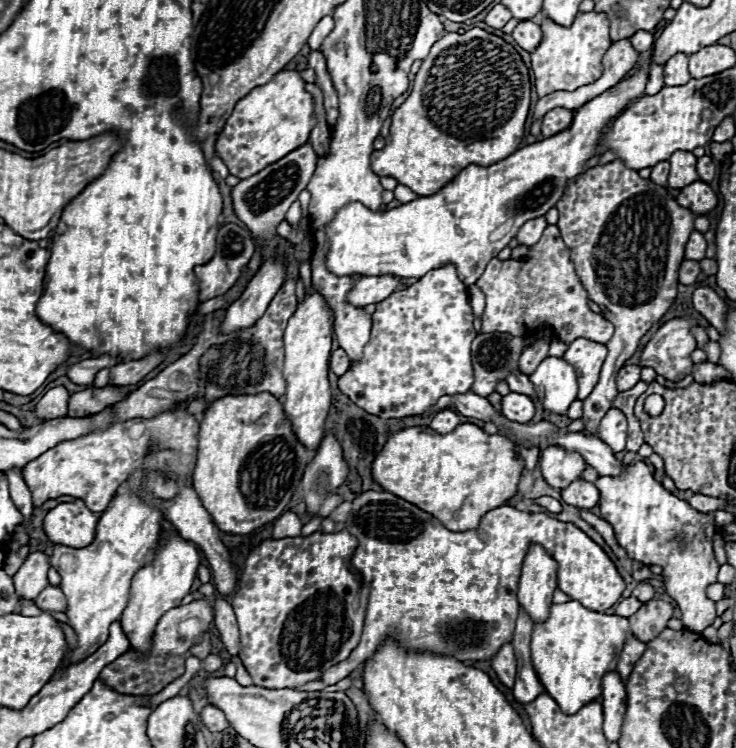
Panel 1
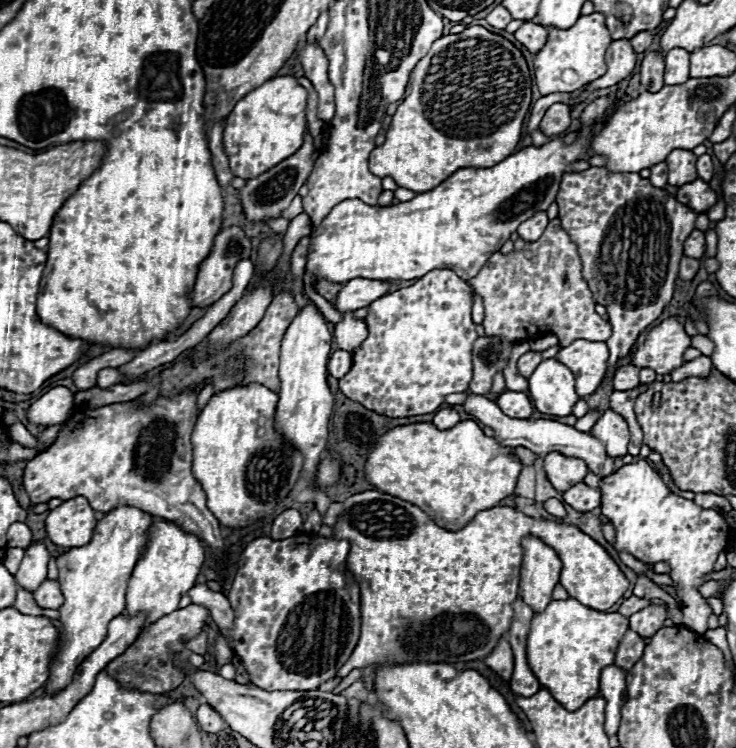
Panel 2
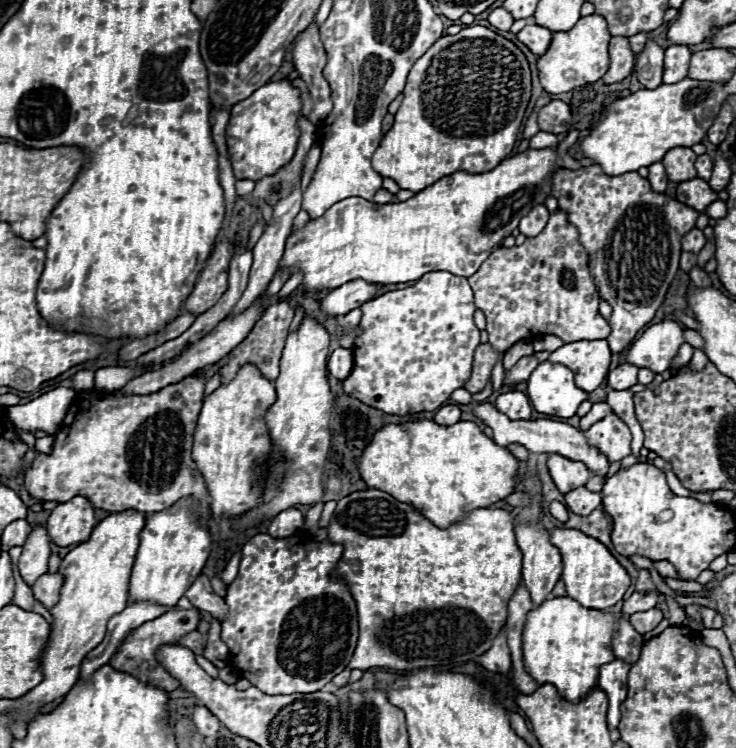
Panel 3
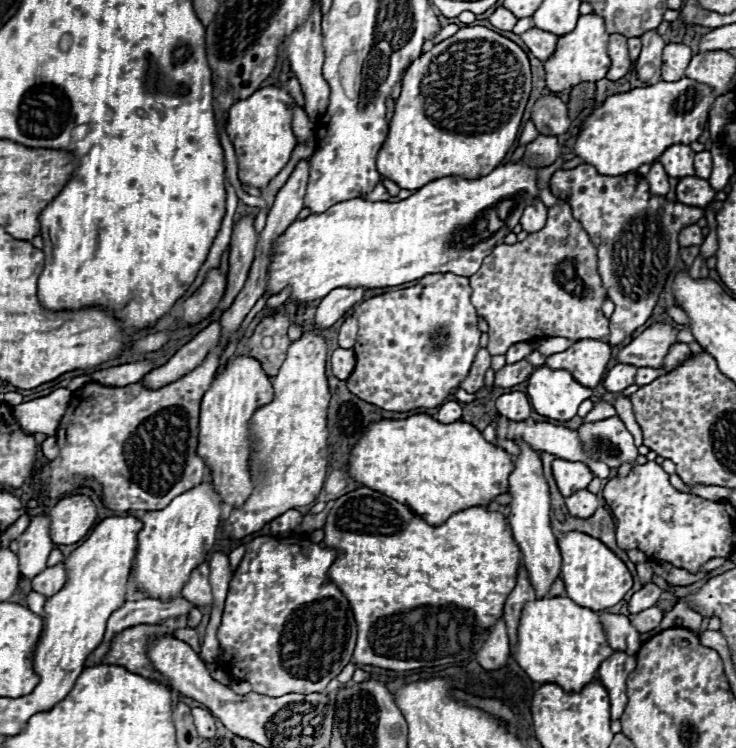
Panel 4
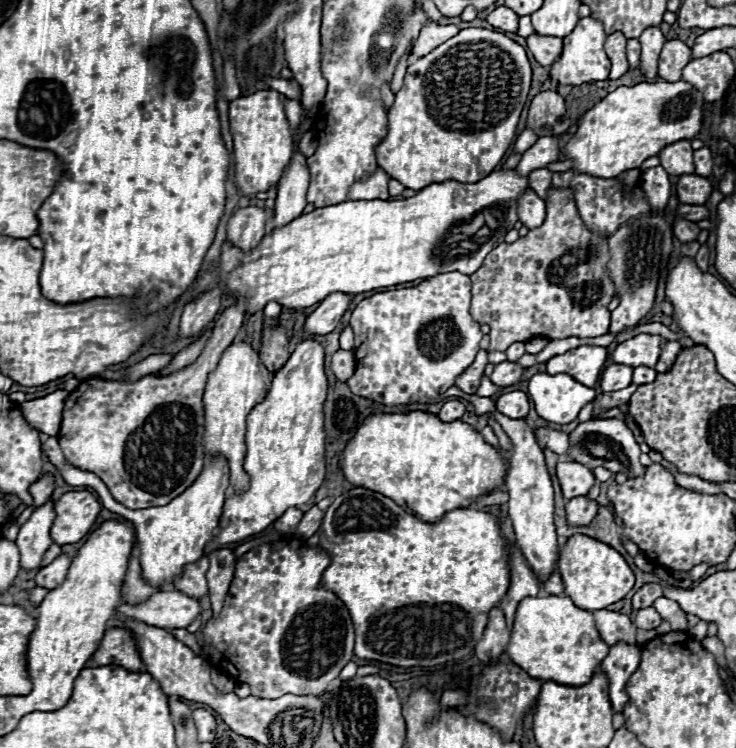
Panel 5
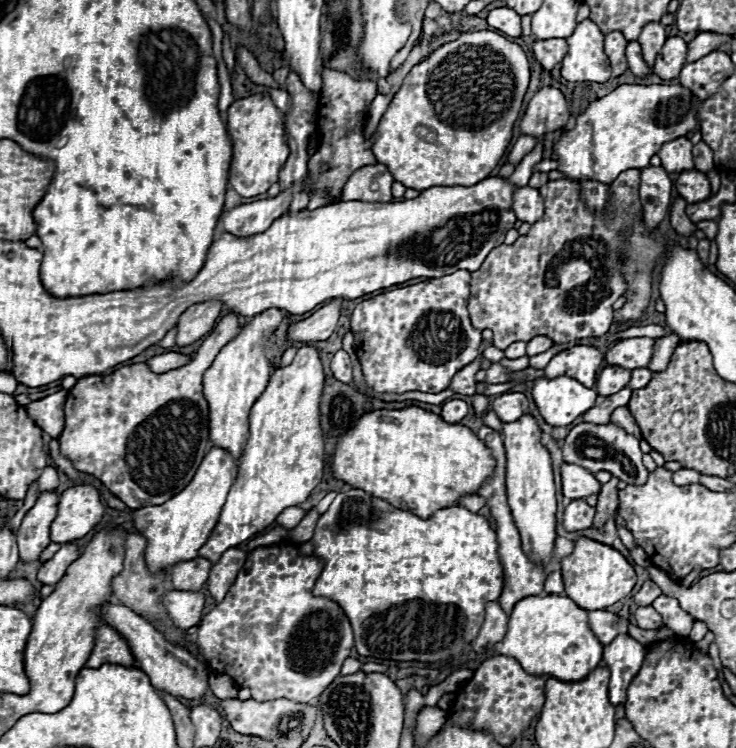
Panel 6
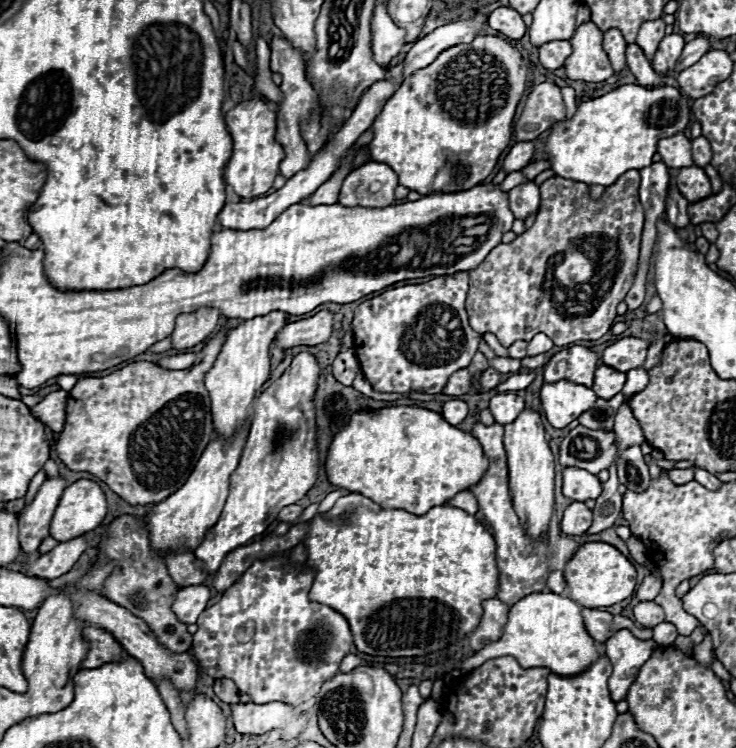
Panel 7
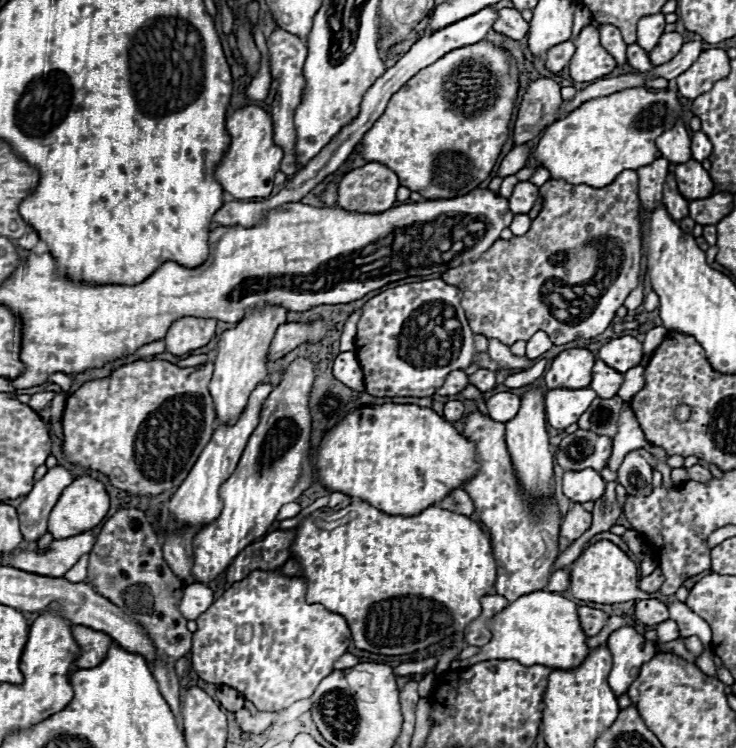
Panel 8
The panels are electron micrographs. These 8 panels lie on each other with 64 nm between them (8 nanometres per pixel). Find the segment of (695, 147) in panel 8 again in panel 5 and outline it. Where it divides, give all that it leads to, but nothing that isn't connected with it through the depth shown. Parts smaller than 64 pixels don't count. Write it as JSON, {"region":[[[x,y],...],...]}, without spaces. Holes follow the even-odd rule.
{"region":[[[700,148],[700,150],[694,150],[694,166],[696,166],[696,174],[698,176],[710,176],[712,174],[712,154],[710,154],[710,148]]]}

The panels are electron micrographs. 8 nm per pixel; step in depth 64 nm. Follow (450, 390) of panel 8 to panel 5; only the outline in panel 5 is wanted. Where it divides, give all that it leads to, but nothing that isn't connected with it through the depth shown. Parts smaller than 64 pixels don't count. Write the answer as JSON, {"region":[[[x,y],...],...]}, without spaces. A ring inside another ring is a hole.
{"region":[[[480,350],[474,364],[470,368],[466,368],[466,372],[462,376],[458,376],[456,380],[456,386],[466,392],[466,394],[474,394],[480,386],[480,378],[484,376],[484,368],[488,364],[488,352],[486,350]]]}

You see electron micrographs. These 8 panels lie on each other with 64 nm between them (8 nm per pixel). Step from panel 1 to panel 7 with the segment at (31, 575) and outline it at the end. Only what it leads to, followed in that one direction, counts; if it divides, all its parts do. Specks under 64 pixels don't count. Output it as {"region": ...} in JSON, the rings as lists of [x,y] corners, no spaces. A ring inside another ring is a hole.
{"region":[[[58,476],[46,480],[30,506],[26,506],[18,520],[18,540],[24,554],[36,554],[42,540],[48,538],[50,520],[54,516],[54,508],[66,488],[66,482]]]}

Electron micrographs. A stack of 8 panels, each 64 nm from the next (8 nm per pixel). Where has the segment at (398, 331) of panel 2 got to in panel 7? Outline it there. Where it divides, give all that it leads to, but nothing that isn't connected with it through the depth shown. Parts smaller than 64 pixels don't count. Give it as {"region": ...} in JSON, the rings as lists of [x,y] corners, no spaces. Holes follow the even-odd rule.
{"region":[[[456,272],[452,276],[438,276],[424,284],[408,284],[388,290],[372,300],[362,302],[354,310],[354,350],[360,360],[364,378],[372,384],[376,392],[426,392],[440,394],[446,380],[462,368],[468,368],[482,334],[474,332],[468,324],[466,314],[466,294],[468,294],[468,272]]]}

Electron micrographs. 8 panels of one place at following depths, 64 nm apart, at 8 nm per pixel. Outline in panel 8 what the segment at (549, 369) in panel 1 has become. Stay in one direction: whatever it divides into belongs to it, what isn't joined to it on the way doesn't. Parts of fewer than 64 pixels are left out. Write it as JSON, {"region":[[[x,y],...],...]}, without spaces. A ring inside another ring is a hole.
{"region":[[[552,388],[546,390],[546,420],[552,428],[564,430],[586,412],[586,408],[596,398],[596,392],[590,388]]]}

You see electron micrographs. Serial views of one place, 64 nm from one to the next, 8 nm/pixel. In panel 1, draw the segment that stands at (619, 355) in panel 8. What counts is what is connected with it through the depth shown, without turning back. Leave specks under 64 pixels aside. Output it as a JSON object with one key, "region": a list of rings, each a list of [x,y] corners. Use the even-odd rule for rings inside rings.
{"region":[[[692,316],[672,318],[662,324],[658,332],[650,338],[640,354],[640,364],[654,368],[658,376],[678,382],[692,374],[694,362],[690,354],[696,350],[696,340],[692,328],[698,326],[698,320]]]}

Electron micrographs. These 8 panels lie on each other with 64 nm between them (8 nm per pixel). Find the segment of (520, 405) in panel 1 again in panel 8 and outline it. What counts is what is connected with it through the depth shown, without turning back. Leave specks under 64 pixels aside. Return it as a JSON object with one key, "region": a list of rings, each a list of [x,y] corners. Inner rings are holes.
{"region":[[[500,392],[500,394],[494,394],[486,402],[486,406],[488,406],[488,412],[490,412],[492,420],[506,424],[506,422],[510,422],[518,414],[520,396],[510,394],[510,392]]]}

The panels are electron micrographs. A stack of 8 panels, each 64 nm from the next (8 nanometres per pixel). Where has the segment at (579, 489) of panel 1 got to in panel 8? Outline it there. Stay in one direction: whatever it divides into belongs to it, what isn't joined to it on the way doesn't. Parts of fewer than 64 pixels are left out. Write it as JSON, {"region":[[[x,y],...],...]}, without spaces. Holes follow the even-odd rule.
{"region":[[[574,504],[574,508],[562,520],[560,534],[568,540],[576,540],[590,528],[590,522],[592,522],[592,514],[586,512],[582,504]]]}

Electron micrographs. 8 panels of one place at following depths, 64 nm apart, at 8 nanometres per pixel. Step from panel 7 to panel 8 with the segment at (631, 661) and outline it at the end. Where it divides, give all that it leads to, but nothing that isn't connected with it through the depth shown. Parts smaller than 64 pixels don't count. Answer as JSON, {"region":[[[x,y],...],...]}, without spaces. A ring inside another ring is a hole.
{"region":[[[622,626],[612,632],[608,638],[608,648],[614,658],[608,684],[616,696],[628,692],[630,684],[638,678],[642,664],[646,664],[658,652],[656,642],[646,640],[632,626]]]}

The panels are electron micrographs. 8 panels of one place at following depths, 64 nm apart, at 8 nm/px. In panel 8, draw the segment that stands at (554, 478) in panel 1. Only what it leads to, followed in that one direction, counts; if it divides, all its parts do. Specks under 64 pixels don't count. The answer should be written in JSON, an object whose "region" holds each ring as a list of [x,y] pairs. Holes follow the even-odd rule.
{"region":[[[590,468],[586,470],[568,470],[564,472],[564,494],[572,502],[588,502],[598,500],[604,496],[606,482],[602,480],[600,472],[594,472]]]}

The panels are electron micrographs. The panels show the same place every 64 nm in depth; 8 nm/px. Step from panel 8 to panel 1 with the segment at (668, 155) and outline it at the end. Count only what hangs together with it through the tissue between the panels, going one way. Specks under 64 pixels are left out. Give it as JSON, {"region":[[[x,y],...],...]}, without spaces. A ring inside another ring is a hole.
{"region":[[[674,152],[670,156],[670,178],[668,186],[670,188],[684,188],[686,184],[692,184],[698,180],[696,174],[696,156],[692,152]]]}

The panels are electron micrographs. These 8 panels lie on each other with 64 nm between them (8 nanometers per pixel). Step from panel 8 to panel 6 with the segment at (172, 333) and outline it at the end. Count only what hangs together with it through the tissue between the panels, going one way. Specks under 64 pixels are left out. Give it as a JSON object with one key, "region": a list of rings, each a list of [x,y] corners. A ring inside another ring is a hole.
{"region":[[[208,300],[202,304],[190,306],[178,320],[178,336],[176,344],[178,346],[188,346],[200,338],[204,338],[216,324],[220,316],[222,304],[218,300]]]}

